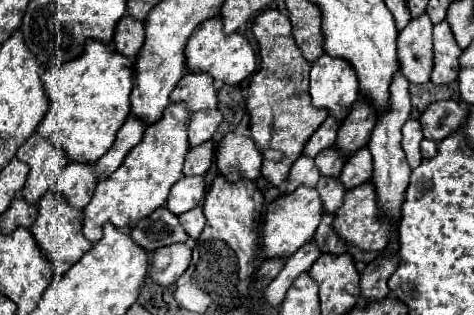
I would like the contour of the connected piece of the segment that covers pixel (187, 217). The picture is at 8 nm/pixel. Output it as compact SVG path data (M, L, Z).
M200 207L190 209L188 213L182 213L178 219L180 219L184 231L186 231L192 239L196 239L196 237L202 233L204 225L206 225L206 217L204 217L204 213L202 213Z

